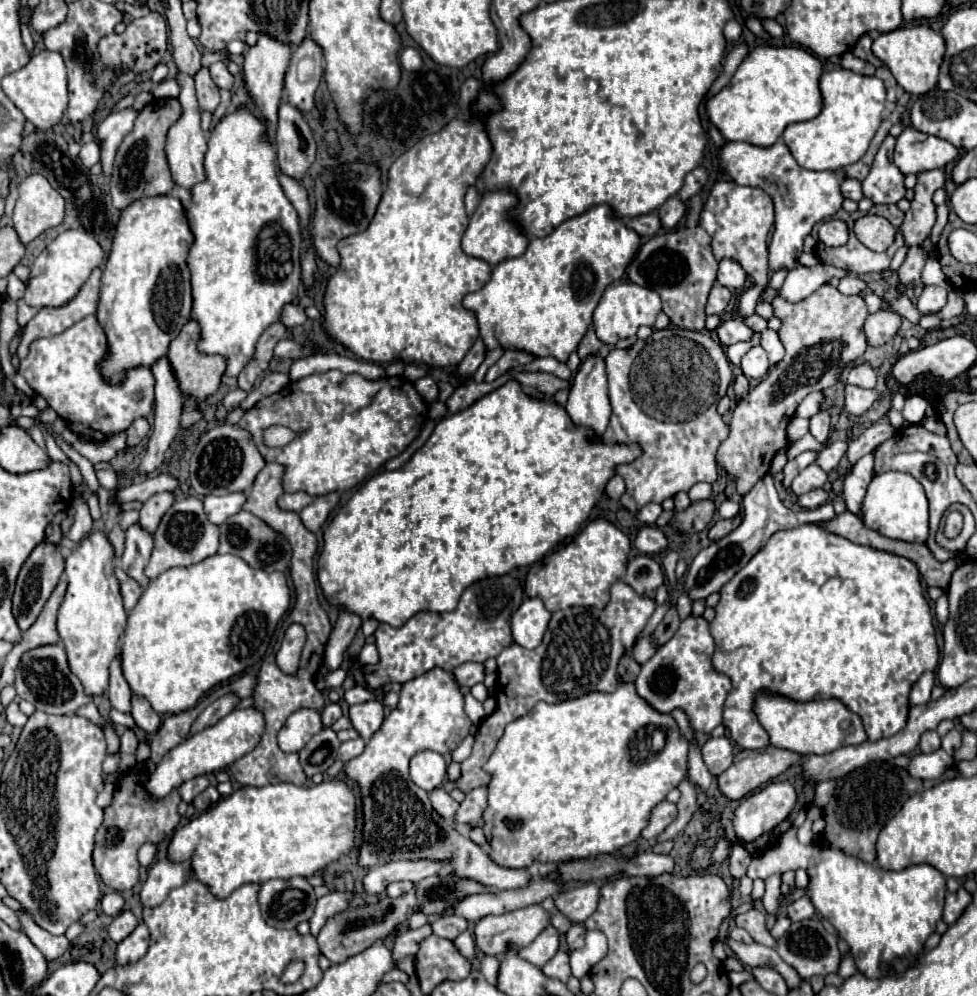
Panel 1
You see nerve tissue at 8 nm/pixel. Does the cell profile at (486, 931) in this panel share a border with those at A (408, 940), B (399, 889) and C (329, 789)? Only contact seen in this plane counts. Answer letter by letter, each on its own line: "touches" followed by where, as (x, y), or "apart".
A: apart
B: apart
C: apart

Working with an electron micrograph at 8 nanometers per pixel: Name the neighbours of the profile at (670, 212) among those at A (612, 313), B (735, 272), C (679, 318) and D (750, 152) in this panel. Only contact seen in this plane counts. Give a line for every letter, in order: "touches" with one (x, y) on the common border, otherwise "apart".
A: apart
B: apart
C: touches (670, 229)
D: apart

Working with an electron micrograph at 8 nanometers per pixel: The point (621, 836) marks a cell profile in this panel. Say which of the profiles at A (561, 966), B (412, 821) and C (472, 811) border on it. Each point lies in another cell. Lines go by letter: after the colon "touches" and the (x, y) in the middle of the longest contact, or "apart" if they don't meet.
A: apart
B: touches (499, 864)
C: touches (486, 804)

